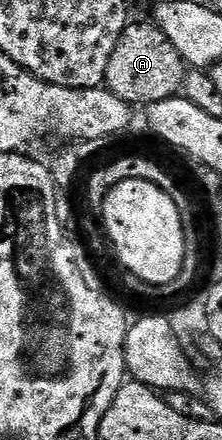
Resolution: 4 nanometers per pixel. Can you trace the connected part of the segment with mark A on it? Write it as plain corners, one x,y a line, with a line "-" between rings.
129,22
121,38
117,38
117,46
113,46
105,87
127,104
146,106
180,95
184,75
185,65
181,54
177,54
177,46
165,38
163,31
154,22

